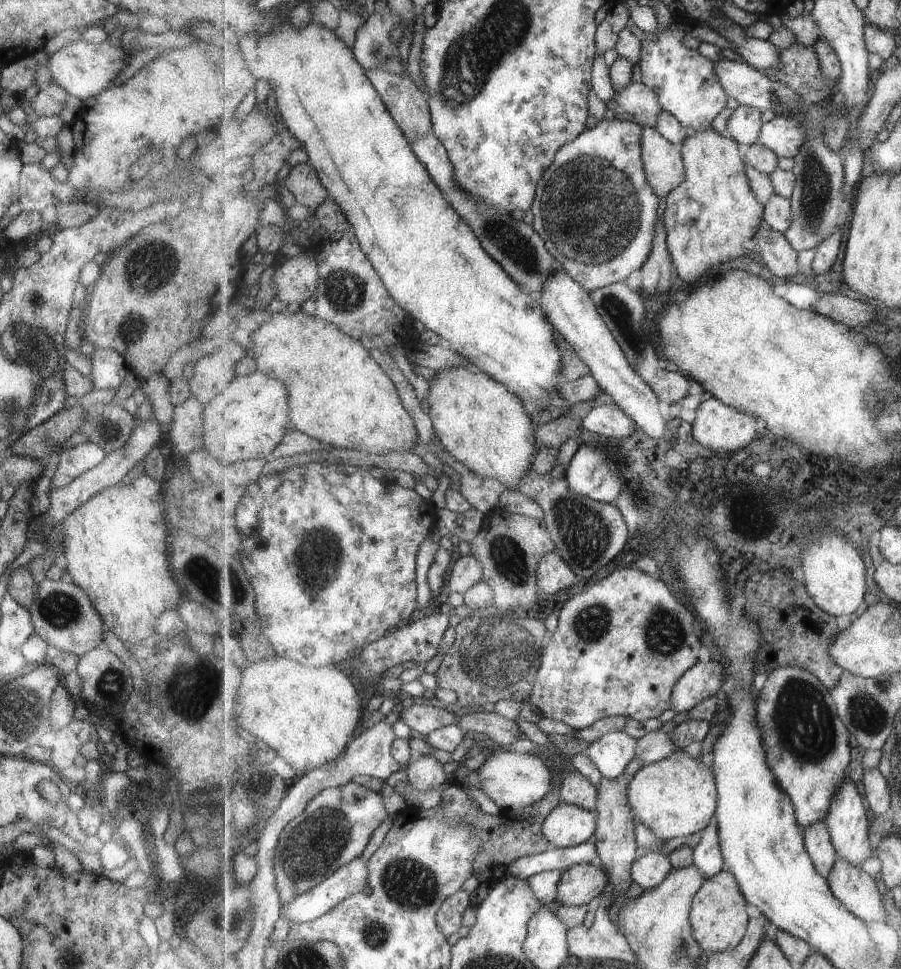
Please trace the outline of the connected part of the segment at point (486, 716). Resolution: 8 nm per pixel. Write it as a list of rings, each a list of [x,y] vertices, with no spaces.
[[[477,710],[476,713],[459,717],[458,725],[463,729],[471,729],[476,734],[489,736],[503,748],[511,746],[513,742],[528,738],[526,732],[517,721],[501,716],[499,713],[488,713],[485,710]]]

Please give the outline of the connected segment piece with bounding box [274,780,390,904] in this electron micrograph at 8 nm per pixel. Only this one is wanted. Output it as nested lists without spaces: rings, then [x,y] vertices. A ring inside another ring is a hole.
[[[354,780],[343,786],[324,790],[311,800],[307,808],[283,829],[278,842],[274,869],[276,870],[276,883],[283,904],[293,902],[298,894],[308,893],[312,888],[333,876],[343,865],[360,857],[363,850],[369,846],[373,832],[387,818],[390,818],[385,804],[383,804],[383,801],[387,800],[387,796],[370,791],[364,786],[359,786]]]

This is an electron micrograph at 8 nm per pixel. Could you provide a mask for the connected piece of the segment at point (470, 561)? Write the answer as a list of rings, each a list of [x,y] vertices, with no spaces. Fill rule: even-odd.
[[[473,554],[459,557],[452,567],[447,587],[448,594],[461,592],[465,594],[470,588],[484,580],[484,566]]]

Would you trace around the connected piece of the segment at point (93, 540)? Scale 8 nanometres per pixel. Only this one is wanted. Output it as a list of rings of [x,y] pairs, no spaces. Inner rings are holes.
[[[135,472],[122,484],[121,488],[101,489],[77,510],[61,519],[61,532],[65,536],[65,554],[59,562],[63,564],[64,577],[75,583],[85,594],[102,620],[102,627],[111,630],[121,642],[135,644],[153,632],[155,620],[163,610],[175,608],[181,600],[181,588],[171,576],[167,562],[165,544],[165,520],[159,502],[161,486],[150,476]]]

